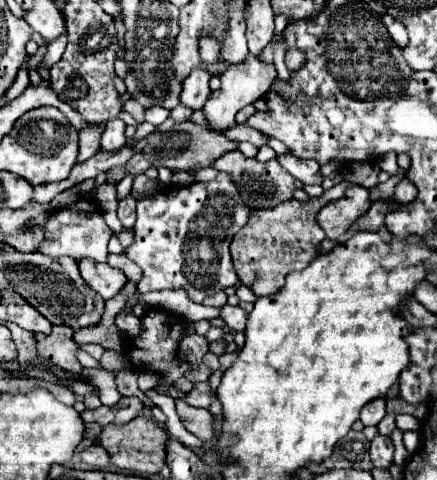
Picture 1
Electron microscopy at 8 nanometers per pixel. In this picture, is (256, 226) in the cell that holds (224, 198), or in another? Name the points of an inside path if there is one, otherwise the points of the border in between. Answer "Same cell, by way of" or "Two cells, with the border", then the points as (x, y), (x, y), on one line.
Two cells, with the border (239, 283), (230, 254), (230, 244), (234, 236), (248, 222), (251, 209)

